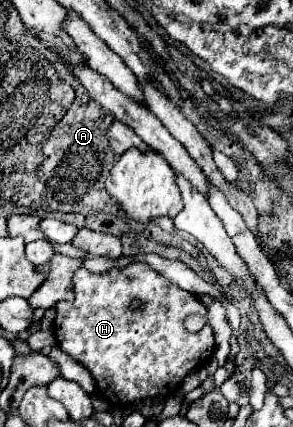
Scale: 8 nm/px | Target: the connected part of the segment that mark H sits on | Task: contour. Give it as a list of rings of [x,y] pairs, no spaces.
[[[137,262],[123,270],[111,270],[107,274],[93,274],[85,268],[73,276],[75,298],[71,302],[57,302],[55,338],[59,348],[81,362],[93,376],[97,390],[113,404],[131,404],[145,398],[161,398],[173,394],[181,380],[203,362],[207,362],[215,350],[215,338],[211,326],[203,326],[191,334],[185,330],[183,320],[191,314],[207,314],[207,308],[195,294],[175,286],[149,264]]]

